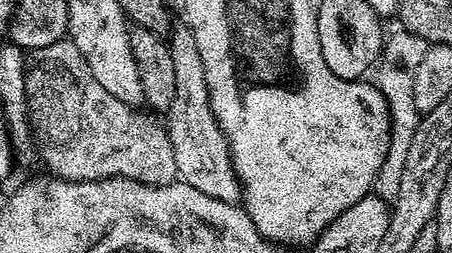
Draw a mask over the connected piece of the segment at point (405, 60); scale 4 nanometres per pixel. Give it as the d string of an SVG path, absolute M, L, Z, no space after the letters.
M405 29L397 30L385 36L382 53L376 64L376 86L390 110L390 144L384 165L380 165L378 176L374 179L372 191L388 205L393 204L394 198L400 193L400 177L404 174L404 164L408 161L408 148L412 145L412 137L416 137L420 116L416 101L412 101L412 77L416 77L416 65L420 65L420 57L424 57L428 46L426 40L419 35Z

